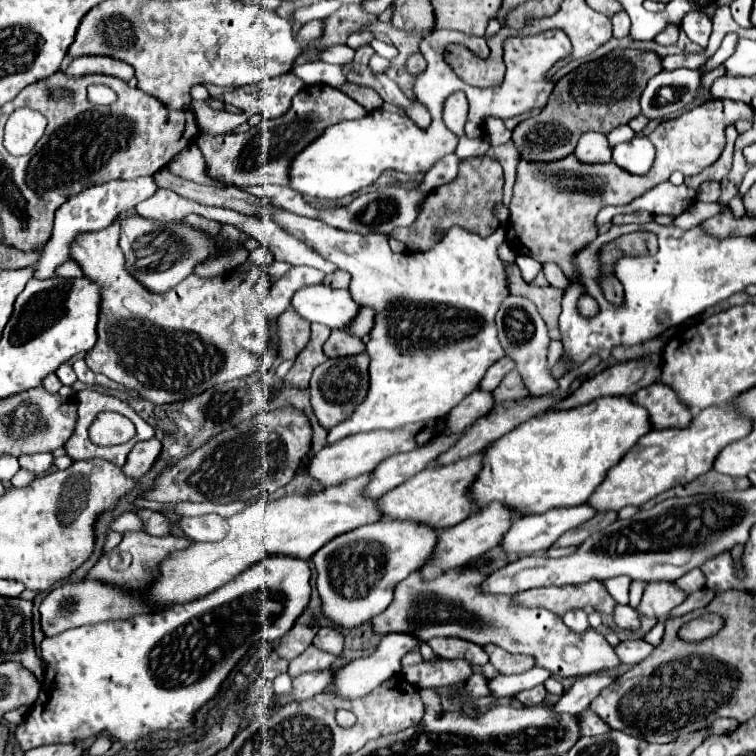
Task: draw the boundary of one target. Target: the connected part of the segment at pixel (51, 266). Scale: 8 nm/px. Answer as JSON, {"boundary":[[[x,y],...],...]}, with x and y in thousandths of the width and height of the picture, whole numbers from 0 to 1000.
{"boundary":[[[189,233],[189,235],[179,235],[179,238],[152,238],[135,245],[123,245],[118,251],[107,251],[104,257],[89,262],[89,267],[83,267],[83,272],[78,272],[78,278],[73,280],[70,312],[62,320],[62,328],[57,333],[57,341],[46,352],[46,368],[57,368],[57,370],[60,368],[70,368],[73,365],[73,354],[78,349],[83,349],[89,341],[94,341],[91,323],[94,323],[94,317],[102,310],[142,302],[163,280],[171,280],[184,267],[200,262],[205,257],[205,251],[208,251],[205,249],[205,238],[200,233]]]}

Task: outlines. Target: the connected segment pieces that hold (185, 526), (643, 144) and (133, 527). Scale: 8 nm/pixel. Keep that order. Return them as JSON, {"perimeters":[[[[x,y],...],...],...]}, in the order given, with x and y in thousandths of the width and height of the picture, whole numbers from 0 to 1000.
{"perimeters":[[[[274,680],[263,685],[239,685],[234,690],[247,712],[258,717],[287,717],[298,709],[298,688],[287,680]]],[[[856,180],[837,183],[835,188],[811,196],[811,214],[835,230],[856,230],[866,212],[866,193]]],[[[160,680],[157,685],[149,688],[147,693],[149,701],[155,704],[189,704],[189,688],[181,680]]]]}

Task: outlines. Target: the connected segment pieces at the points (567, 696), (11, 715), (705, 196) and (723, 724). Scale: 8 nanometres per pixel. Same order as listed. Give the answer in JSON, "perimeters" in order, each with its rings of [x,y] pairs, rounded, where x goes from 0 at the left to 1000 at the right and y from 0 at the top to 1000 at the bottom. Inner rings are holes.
{"perimeters":[[[[782,892],[782,894],[769,894],[763,897],[763,902],[742,921],[742,926],[731,934],[734,942],[745,944],[766,944],[771,939],[779,937],[782,926],[787,921],[792,921],[792,915],[806,907],[808,902],[813,902],[813,894],[800,894],[800,892]]],[[[28,934],[21,939],[15,942],[9,942],[4,951],[8,952],[15,959],[24,959],[34,950],[36,944],[40,942],[40,935],[37,934]]],[[[930,241],[930,243],[922,249],[922,257],[925,257],[925,265],[927,265],[927,267],[948,267],[948,262],[951,262],[951,257],[954,257],[951,241]]],[[[946,952],[943,958],[940,958],[940,963],[943,963],[943,971],[962,971],[962,968],[967,968],[967,966],[972,966],[978,960],[978,955],[975,952]]]]}

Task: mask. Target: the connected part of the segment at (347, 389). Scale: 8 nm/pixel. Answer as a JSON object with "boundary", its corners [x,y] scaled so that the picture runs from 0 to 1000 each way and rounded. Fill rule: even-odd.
{"boundary":[[[483,466],[475,471],[435,474],[433,479],[427,479],[425,484],[417,487],[414,500],[411,500],[411,534],[414,534],[414,545],[422,556],[422,561],[430,569],[438,569],[448,558],[454,558],[454,553],[462,553],[464,542],[470,542],[470,537],[475,537],[475,532],[480,532],[480,526],[485,524],[485,516],[488,516],[485,487],[488,487],[488,474]]]}

